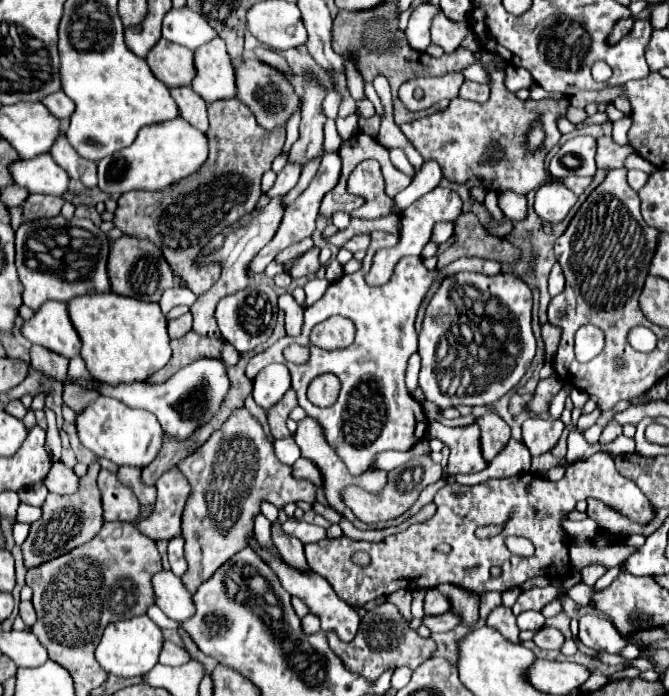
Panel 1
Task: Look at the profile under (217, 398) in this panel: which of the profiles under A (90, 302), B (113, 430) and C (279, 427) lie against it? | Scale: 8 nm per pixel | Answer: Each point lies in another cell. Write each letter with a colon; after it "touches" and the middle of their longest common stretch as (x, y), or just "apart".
A: touches (123, 382)
B: touches (137, 407)
C: apart

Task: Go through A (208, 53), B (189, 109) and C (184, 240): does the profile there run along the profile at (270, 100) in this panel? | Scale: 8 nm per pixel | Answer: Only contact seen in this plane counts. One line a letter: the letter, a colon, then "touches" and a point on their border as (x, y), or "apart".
A: touches (235, 81)
B: apart
C: touches (255, 117)

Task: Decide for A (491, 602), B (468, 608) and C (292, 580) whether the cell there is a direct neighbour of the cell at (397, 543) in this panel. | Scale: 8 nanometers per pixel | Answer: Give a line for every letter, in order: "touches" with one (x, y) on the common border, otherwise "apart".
A: touches (489, 591)
B: touches (458, 587)
C: touches (333, 590)

